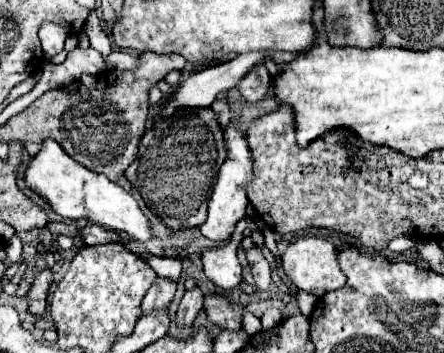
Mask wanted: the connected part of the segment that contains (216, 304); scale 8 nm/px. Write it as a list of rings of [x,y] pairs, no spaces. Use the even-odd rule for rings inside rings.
[[[206,294],[204,296],[204,310],[208,314],[208,320],[216,326],[222,326],[222,330],[240,330],[242,326],[242,314],[244,308],[240,308],[238,302],[222,296],[222,294]]]

